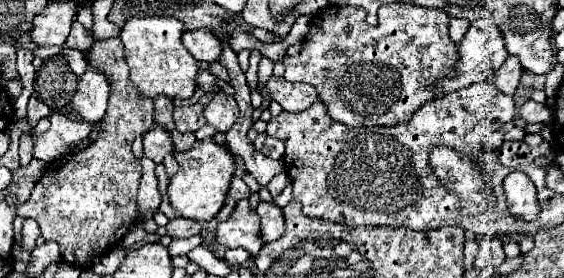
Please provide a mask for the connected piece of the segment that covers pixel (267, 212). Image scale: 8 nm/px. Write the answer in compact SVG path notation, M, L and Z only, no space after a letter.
M260 201L260 205L256 207L256 213L260 217L260 237L264 243L268 241L276 241L282 237L284 233L284 217L280 207L276 207L274 203L264 203Z

